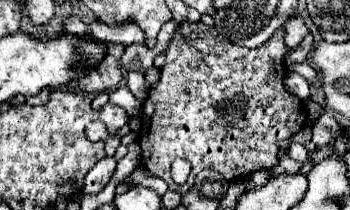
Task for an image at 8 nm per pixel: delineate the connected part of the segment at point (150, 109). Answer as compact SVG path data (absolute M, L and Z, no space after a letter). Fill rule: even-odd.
M182 22L164 52L166 64L160 70L160 82L156 88L150 90L142 106L142 128L138 132L142 166L150 174L166 180L170 190L178 190L180 194L184 194L192 188L196 174L206 168L220 172L226 180L234 180L246 178L258 168L270 168L278 164L280 142L300 132L306 124L304 102L284 88L286 52L288 48L284 44L282 28L274 32L274 36L260 48L248 50L226 42L214 26L204 26L202 22ZM176 158L184 158L192 164L190 180L186 180L186 184L176 184L170 178L170 166Z

